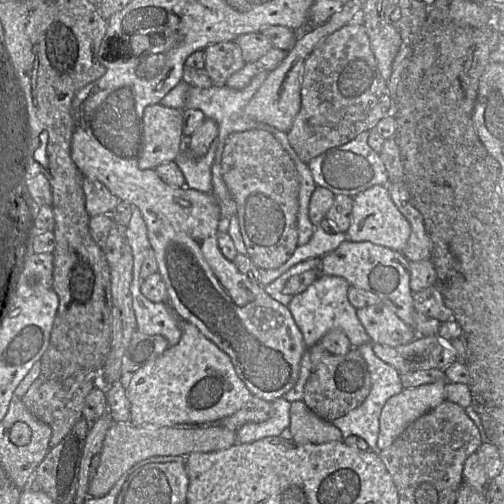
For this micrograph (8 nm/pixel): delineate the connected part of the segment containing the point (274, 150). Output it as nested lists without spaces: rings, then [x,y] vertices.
[[[263,129],[233,132],[220,158],[223,181],[236,203],[236,214],[247,256],[260,269],[275,269],[298,247],[299,175],[288,152]]]

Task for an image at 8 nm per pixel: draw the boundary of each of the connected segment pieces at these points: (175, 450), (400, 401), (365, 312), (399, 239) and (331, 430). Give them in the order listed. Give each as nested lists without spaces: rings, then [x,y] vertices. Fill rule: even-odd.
[[[114,422],[106,433],[100,453],[99,465],[89,483],[89,496],[103,497],[138,462],[153,456],[188,456],[193,452],[215,452],[228,449],[236,441],[236,431],[221,425],[208,424],[193,427],[134,426],[130,422]]]
[[[447,380],[404,388],[387,400],[379,418],[377,447],[384,450],[419,417],[438,406],[446,399]]]
[[[380,302],[356,310],[371,343],[380,343],[390,347],[409,344],[418,337],[414,327],[405,324],[385,303]]]
[[[375,185],[353,197],[351,222],[346,232],[349,240],[372,242],[402,252],[410,234],[411,225],[393,202],[388,185]]]
[[[302,400],[291,403],[289,420],[292,438],[299,443],[323,444],[344,440],[342,432],[332,422],[317,416]]]

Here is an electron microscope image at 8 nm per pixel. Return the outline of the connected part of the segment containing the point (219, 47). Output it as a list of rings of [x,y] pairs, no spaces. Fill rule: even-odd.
[[[235,42],[211,44],[203,52],[205,54],[204,69],[215,86],[226,85],[229,77],[246,65],[241,48]]]

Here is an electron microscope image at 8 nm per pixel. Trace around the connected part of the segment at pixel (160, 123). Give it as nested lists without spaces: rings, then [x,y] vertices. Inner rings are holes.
[[[161,103],[146,107],[143,130],[143,150],[138,160],[142,170],[172,162],[183,148],[187,149],[182,135],[182,110]]]

